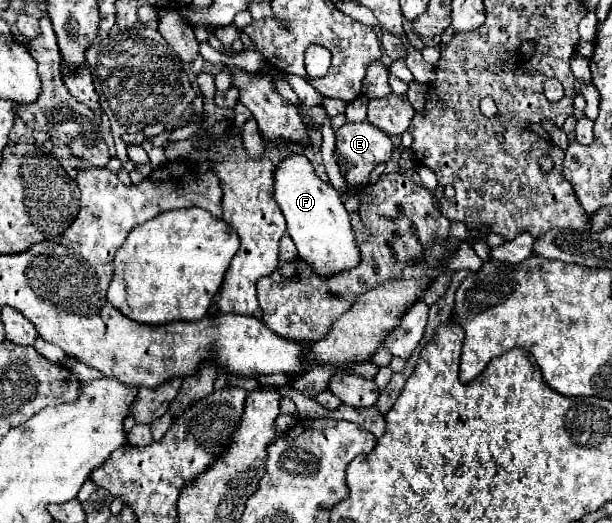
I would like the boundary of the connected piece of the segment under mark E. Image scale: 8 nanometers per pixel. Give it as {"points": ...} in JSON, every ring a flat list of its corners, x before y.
{"points":[[345,123,337,129,337,155,349,187,367,185,371,171,393,155,393,141,381,129,363,123]]}

